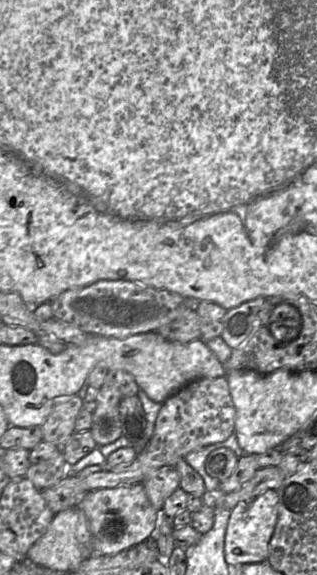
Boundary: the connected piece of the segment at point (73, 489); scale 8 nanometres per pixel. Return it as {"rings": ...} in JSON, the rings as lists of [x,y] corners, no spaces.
{"rings":[[[75,475],[67,476],[41,492],[54,515],[68,508],[77,507],[88,493],[80,487],[80,481]]]}

